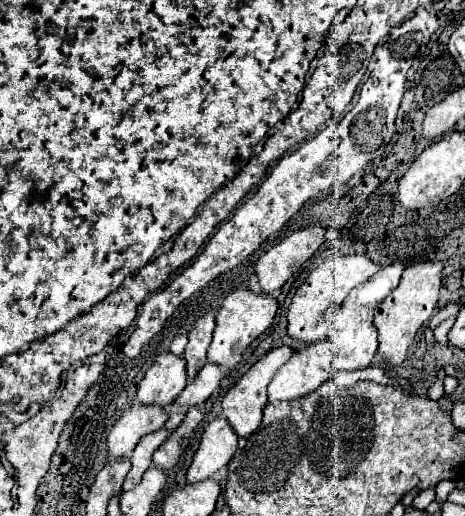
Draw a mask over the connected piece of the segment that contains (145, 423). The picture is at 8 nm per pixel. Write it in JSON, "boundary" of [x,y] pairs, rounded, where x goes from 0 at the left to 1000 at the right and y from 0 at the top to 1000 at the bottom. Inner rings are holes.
{"boundary":[[[338,785],[277,789],[260,804],[260,812],[243,824],[243,831],[230,847],[234,890],[247,893],[252,886],[282,886],[286,870],[295,866],[295,855],[308,843],[351,831],[355,816],[359,816],[359,800],[355,800],[355,793],[346,793]]]}

